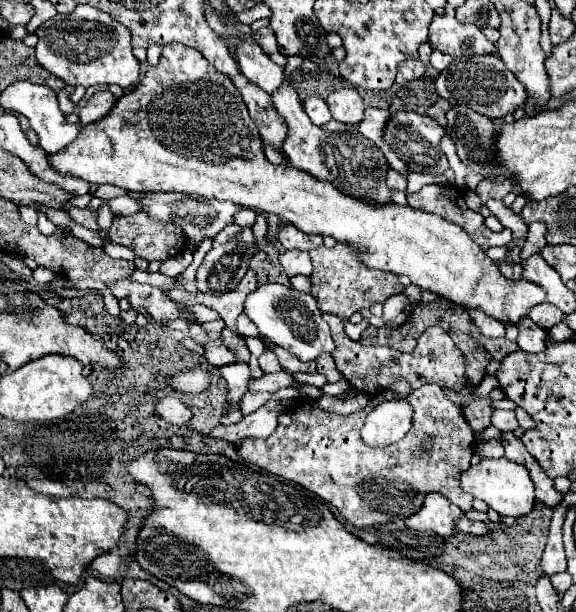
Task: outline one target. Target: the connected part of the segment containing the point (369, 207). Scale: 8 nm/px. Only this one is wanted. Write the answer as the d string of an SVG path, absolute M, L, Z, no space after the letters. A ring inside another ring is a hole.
M167 45L161 53L157 67L151 67L139 85L129 89L115 107L101 121L85 125L79 137L65 149L47 155L49 165L61 175L83 179L91 185L117 185L141 193L185 193L201 195L219 201L233 201L261 215L277 215L293 223L309 235L331 235L339 243L347 243L359 253L359 261L371 269L389 271L393 275L407 275L413 285L429 289L461 307L481 307L485 313L501 319L503 323L519 323L523 315L535 305L545 301L545 289L531 281L511 281L501 275L495 261L491 261L481 245L469 233L443 219L441 215L411 209L397 203L371 203L341 193L329 181L319 181L303 169L293 165L273 165L263 153L263 141L257 133L253 119L235 89L231 79L217 69L195 49L185 45Z

